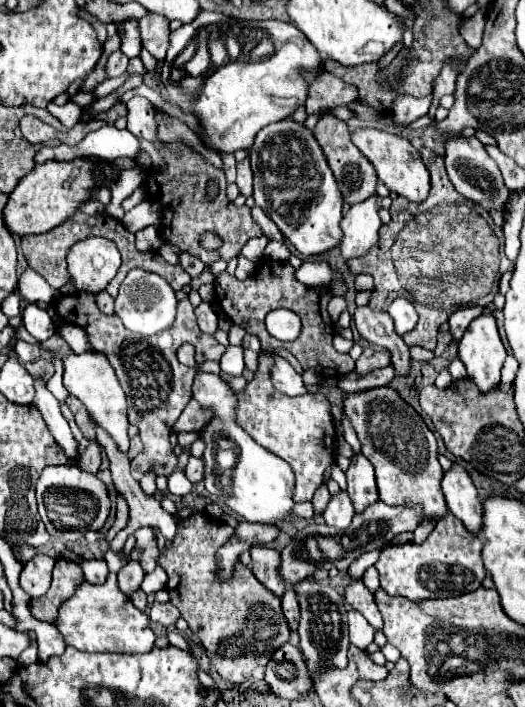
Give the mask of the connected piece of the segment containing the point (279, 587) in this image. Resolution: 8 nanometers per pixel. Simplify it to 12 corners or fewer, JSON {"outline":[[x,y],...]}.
{"outline":[[272,547],[250,549],[252,573],[276,595],[284,583],[276,573],[280,553]]}

